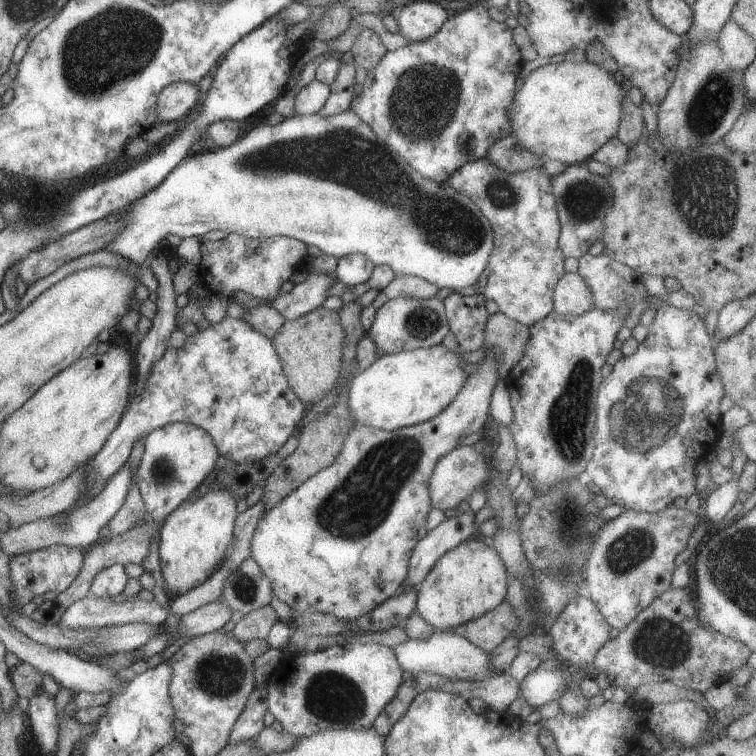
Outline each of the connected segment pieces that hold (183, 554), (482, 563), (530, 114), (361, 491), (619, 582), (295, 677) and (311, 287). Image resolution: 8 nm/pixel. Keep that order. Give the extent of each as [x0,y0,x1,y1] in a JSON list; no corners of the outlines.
[[159,490,237,597],[418,538,509,631],[509,58,629,165],[251,350,499,624],[584,506,700,631],[267,643,404,737],[272,270,337,321]]

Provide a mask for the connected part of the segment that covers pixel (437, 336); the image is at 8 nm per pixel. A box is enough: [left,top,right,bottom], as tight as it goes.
[366,297,450,354]

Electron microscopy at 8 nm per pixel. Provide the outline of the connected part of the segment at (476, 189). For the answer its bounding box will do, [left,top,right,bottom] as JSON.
[447,157,567,327]

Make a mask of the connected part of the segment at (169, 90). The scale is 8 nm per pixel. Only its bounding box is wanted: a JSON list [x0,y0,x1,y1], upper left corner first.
[157,82,204,123]

